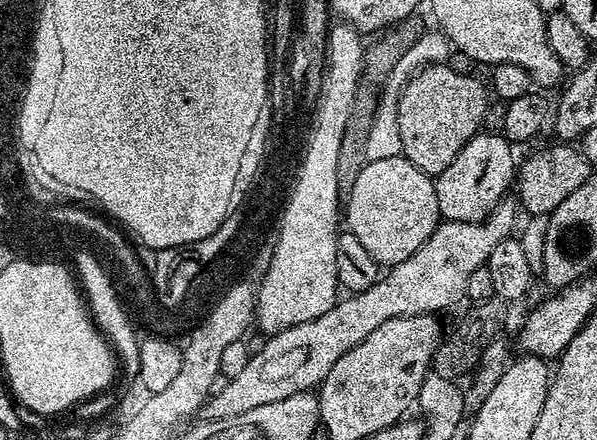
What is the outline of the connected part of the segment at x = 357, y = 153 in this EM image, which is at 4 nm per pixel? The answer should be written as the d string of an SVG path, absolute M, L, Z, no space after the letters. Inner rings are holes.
M421 16L408 17L402 22L391 26L383 32L383 37L374 45L370 45L365 53L365 63L363 65L363 78L358 85L357 93L353 97L353 107L348 115L343 132L343 142L339 148L339 158L336 159L336 183L339 202L345 203L352 193L353 184L356 183L357 176L366 165L368 134L371 131L372 123L375 119L375 111L378 109L380 92L378 93L378 83L382 82L398 66L399 59L404 51L414 46L422 36L425 27L421 21Z

